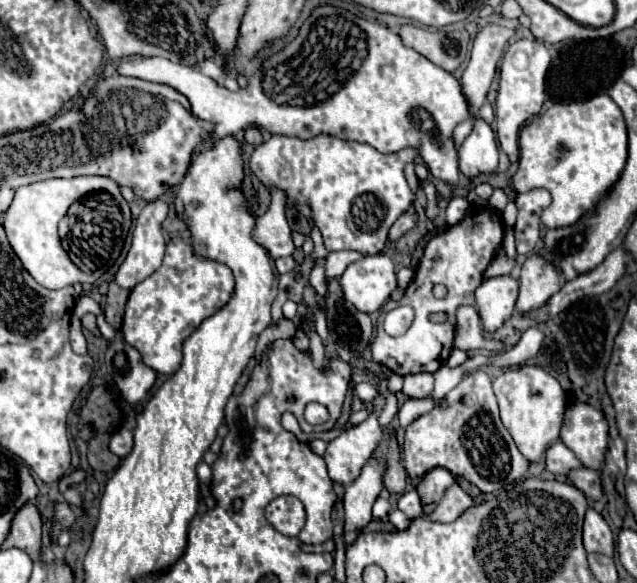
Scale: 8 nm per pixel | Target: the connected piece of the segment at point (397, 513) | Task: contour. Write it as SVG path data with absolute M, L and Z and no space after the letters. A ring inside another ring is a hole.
M393 510L393 512L389 514L389 520L391 520L391 524L393 524L397 530L405 530L405 528L411 524L411 518L407 518L401 510Z

